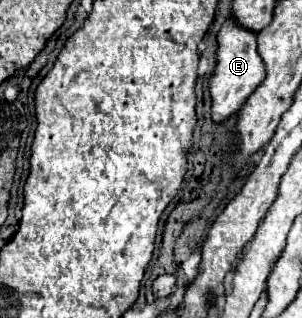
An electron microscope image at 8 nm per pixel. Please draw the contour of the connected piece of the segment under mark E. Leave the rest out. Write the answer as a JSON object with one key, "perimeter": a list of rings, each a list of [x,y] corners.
{"perimeter":[[[228,18],[218,32],[218,64],[210,78],[210,94],[212,94],[212,118],[216,122],[224,122],[228,116],[238,112],[252,90],[264,80],[266,66],[258,54],[256,32],[240,28],[234,18]]]}

